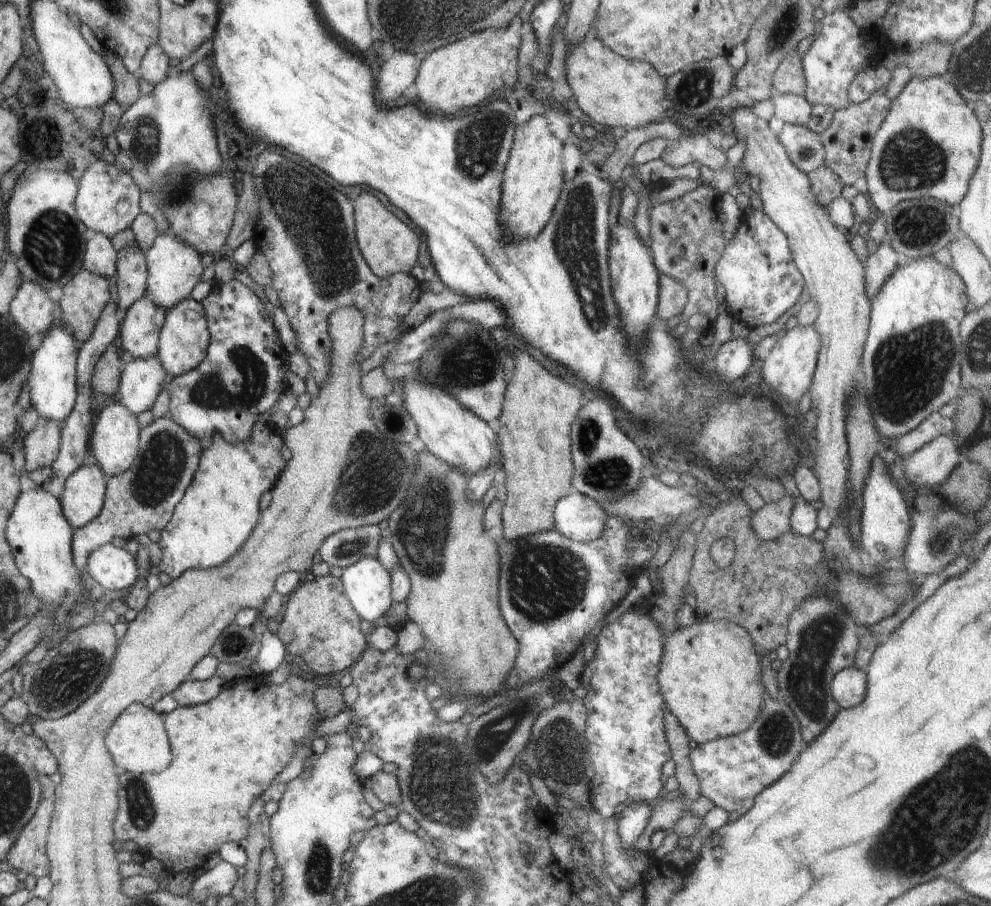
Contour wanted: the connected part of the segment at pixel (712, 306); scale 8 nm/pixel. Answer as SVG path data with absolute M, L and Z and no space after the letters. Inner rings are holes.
M704 184L682 197L660 202L651 208L649 248L655 267L680 281L687 290L688 300L681 312L688 330L694 328L707 335L714 330L718 316L715 293L715 264L725 249L722 223L725 215L721 212L721 193L711 184Z

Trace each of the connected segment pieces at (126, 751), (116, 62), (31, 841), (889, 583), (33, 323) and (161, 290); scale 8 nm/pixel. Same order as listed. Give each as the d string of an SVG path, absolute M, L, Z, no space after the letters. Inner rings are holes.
M132 703L121 713L105 737L107 748L120 768L130 772L162 772L170 766L172 756L164 719L164 715L142 703Z
M104 48L102 57L114 77L113 98L118 104L129 107L140 96L137 77L126 70L122 59L115 52Z
M46 775L40 776L40 784L44 784L44 804L40 804L40 812L36 813L36 820L24 829L24 836L13 844L12 852L5 856L5 861L26 874L32 874L37 879L50 876L51 861L47 856L47 836L50 834L50 822L54 822L54 784Z
M732 492L728 499L722 499L720 504L709 510L703 516L704 526L696 535L695 554L693 567L689 574L688 586L692 586L692 592L698 598L700 612L708 616L708 620L727 620L732 624L740 625L751 636L752 644L760 656L766 653L774 654L779 646L787 641L787 626L791 614L802 604L802 601L816 591L826 591L833 599L842 601L845 609L857 620L857 623L869 628L871 625L890 618L896 614L906 602L914 598L919 590L917 583L919 578L910 574L905 568L898 570L888 569L881 577L864 577L856 571L836 571L830 569L825 560L823 544L812 536L802 536L790 530L784 533L776 541L763 541L757 537L752 528L753 511L744 502L742 494ZM718 538L731 538L736 546L734 561L728 568L720 568L710 556L710 546Z
M34 281L24 282L10 303L12 321L16 320L29 337L42 334L52 326L52 310L54 304L50 302L46 289Z
M172 232L162 233L154 239L146 252L146 261L149 272L146 295L166 311L181 300L190 298L190 292L201 282L200 276L205 269L199 252Z

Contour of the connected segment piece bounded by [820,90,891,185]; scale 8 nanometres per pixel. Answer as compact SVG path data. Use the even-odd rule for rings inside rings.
M877 90L865 101L852 103L848 108L835 110L829 127L821 132L821 143L825 148L824 166L835 172L843 185L853 185L858 178L865 176L871 157L873 139L882 126L891 107L891 100Z

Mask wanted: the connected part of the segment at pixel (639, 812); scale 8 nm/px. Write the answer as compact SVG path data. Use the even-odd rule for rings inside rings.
M642 803L632 805L631 807L626 807L624 812L618 817L620 840L624 847L634 853L642 852L642 850L639 850L638 843L650 816L651 807L651 804Z

